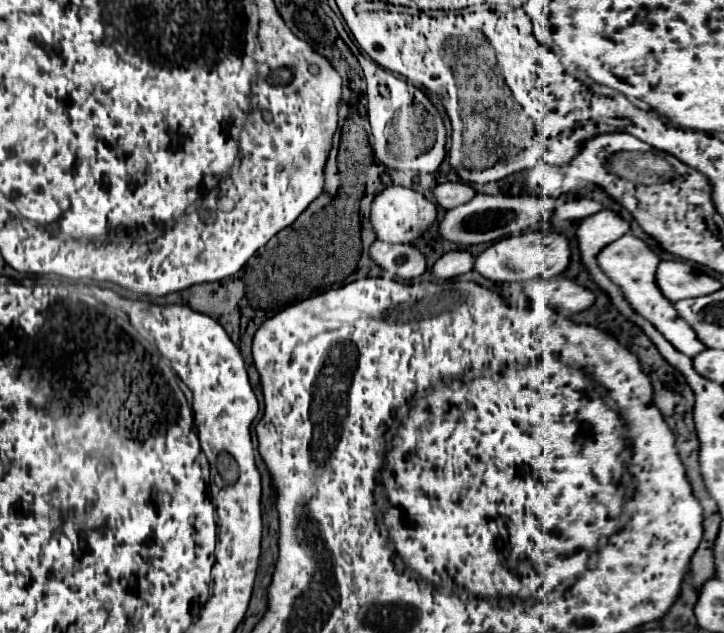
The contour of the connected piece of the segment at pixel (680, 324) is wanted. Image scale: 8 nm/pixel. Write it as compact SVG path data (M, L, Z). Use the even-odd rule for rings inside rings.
M624 236L624 238L612 242L610 246L606 246L598 254L598 262L600 262L600 268L622 288L626 300L634 306L634 310L638 310L642 316L646 316L646 320L650 320L666 336L666 340L674 348L678 348L686 356L694 358L696 354L706 350L706 346L698 340L698 336L690 328L690 324L678 318L674 302L668 300L662 294L662 290L658 288L658 284L656 284L656 270L658 270L660 258L656 254L656 250L658 250L656 242L648 242L648 240L642 240L642 238L636 238L636 236Z

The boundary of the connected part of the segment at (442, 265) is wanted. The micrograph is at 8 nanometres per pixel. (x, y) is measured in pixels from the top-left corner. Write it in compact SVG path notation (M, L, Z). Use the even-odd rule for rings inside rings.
M452 250L452 252L446 252L432 268L434 276L438 280L450 280L450 278L456 278L460 274L466 274L474 268L474 256L466 250Z

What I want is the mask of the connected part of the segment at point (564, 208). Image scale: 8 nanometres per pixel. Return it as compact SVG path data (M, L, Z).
M576 198L576 200L560 204L556 210L556 216L560 220L582 220L582 218L588 218L588 216L600 212L600 210L602 210L600 202L590 200L590 198Z

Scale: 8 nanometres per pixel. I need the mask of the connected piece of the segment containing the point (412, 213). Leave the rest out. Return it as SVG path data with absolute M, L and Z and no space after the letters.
M390 186L378 198L374 198L372 206L372 226L376 230L378 240L386 242L412 242L418 236L422 236L438 216L438 206L424 194L404 188L404 186Z

